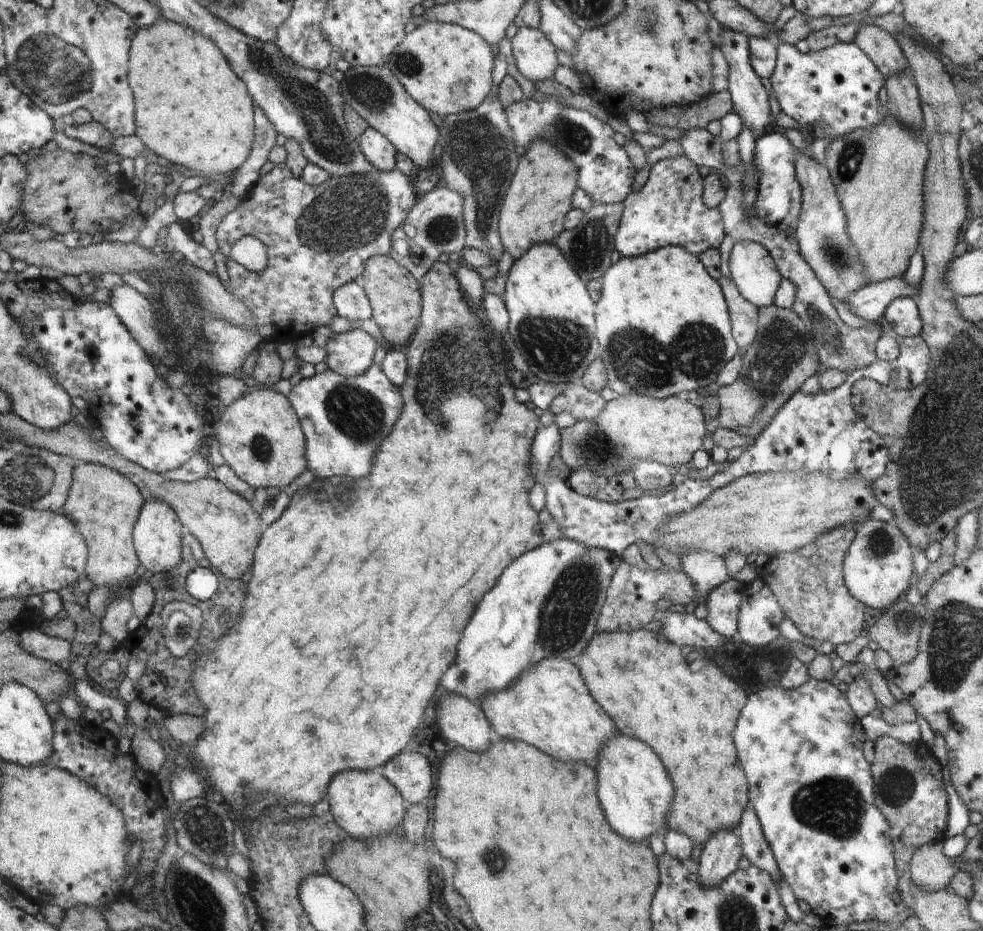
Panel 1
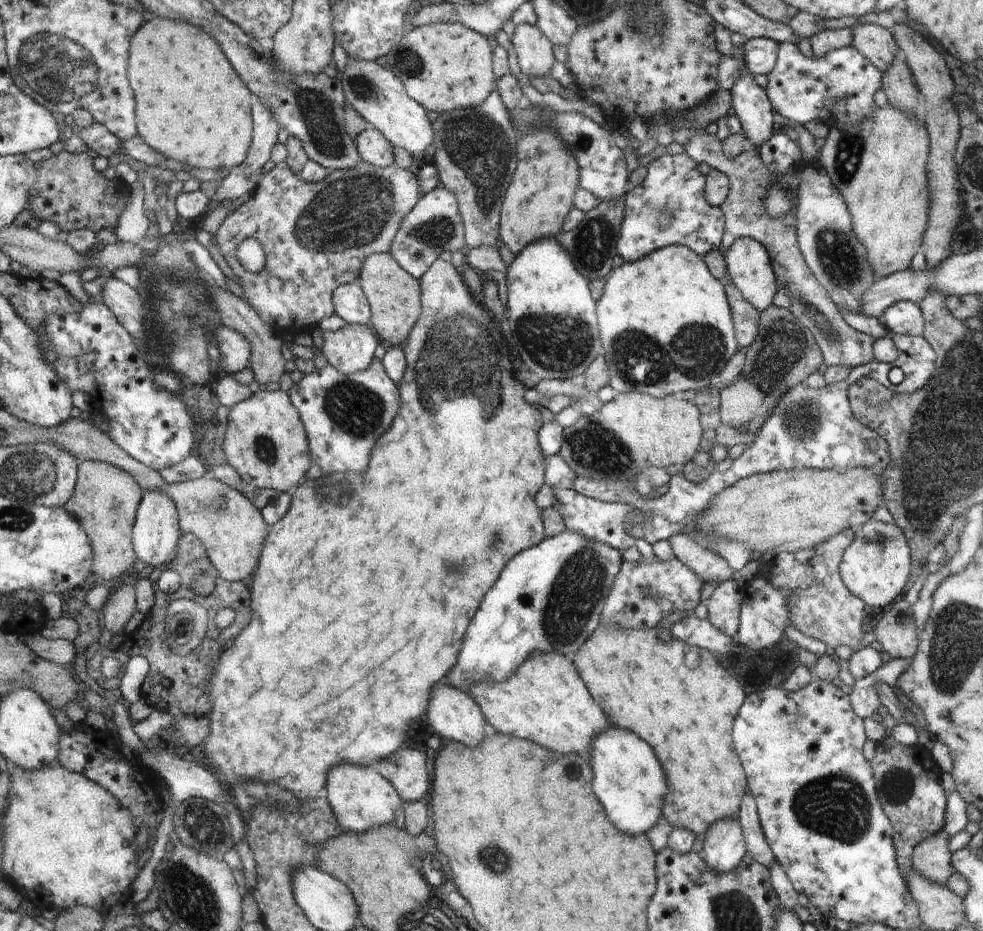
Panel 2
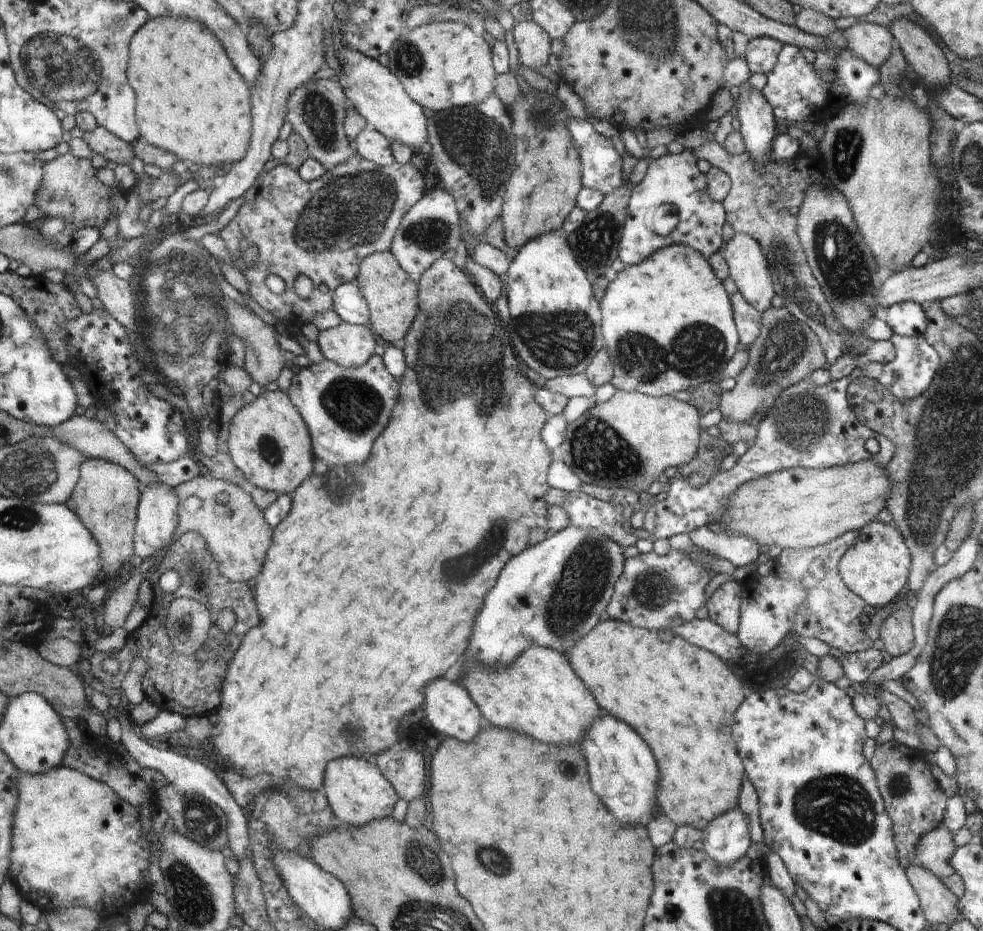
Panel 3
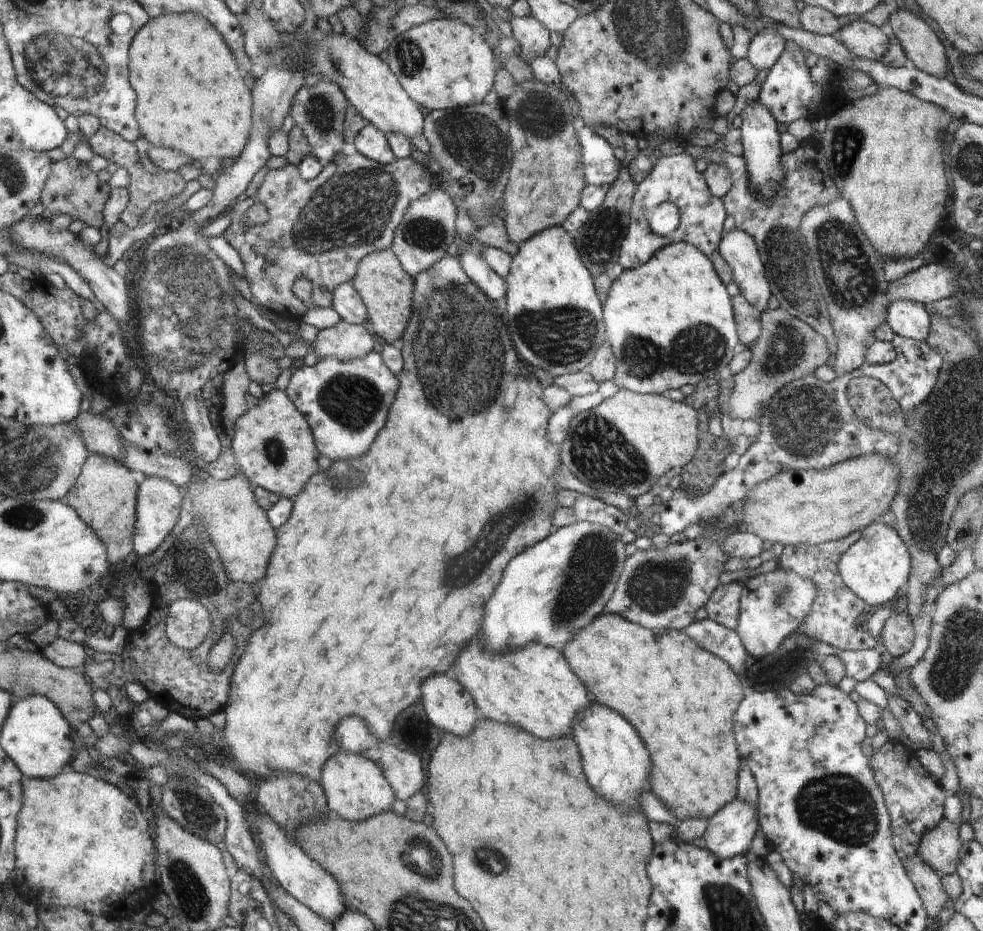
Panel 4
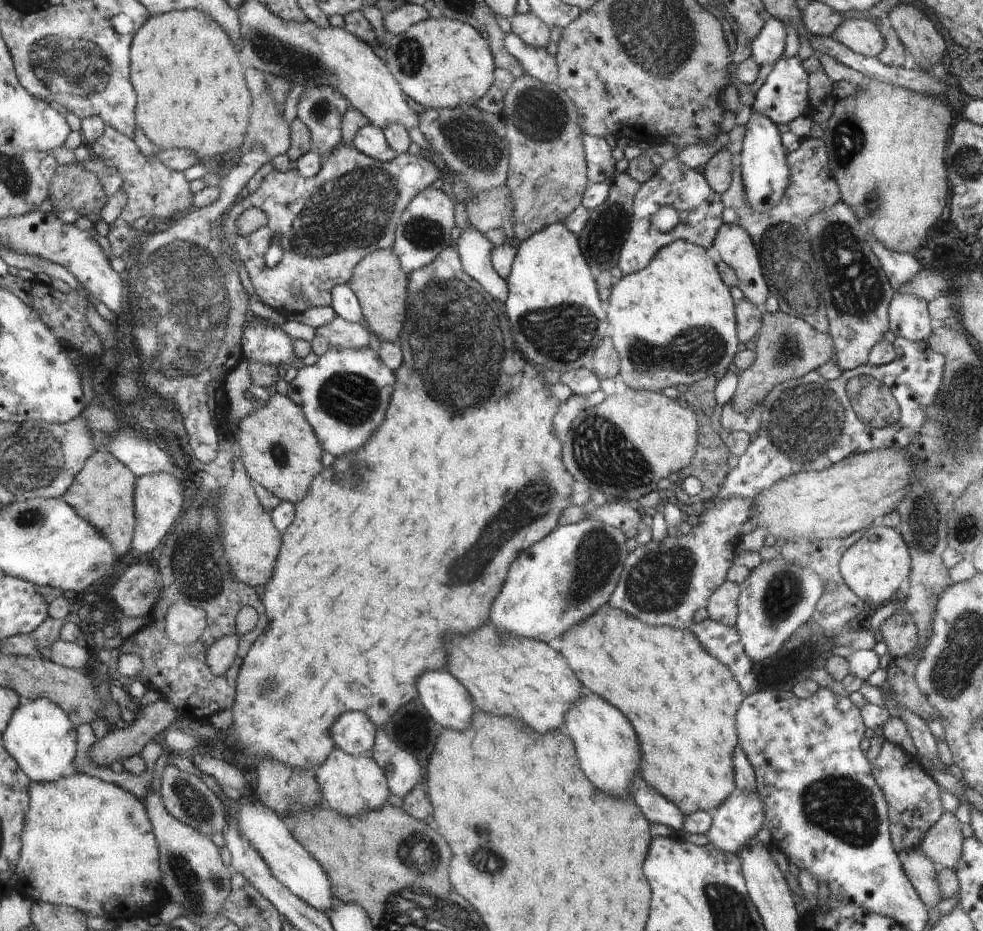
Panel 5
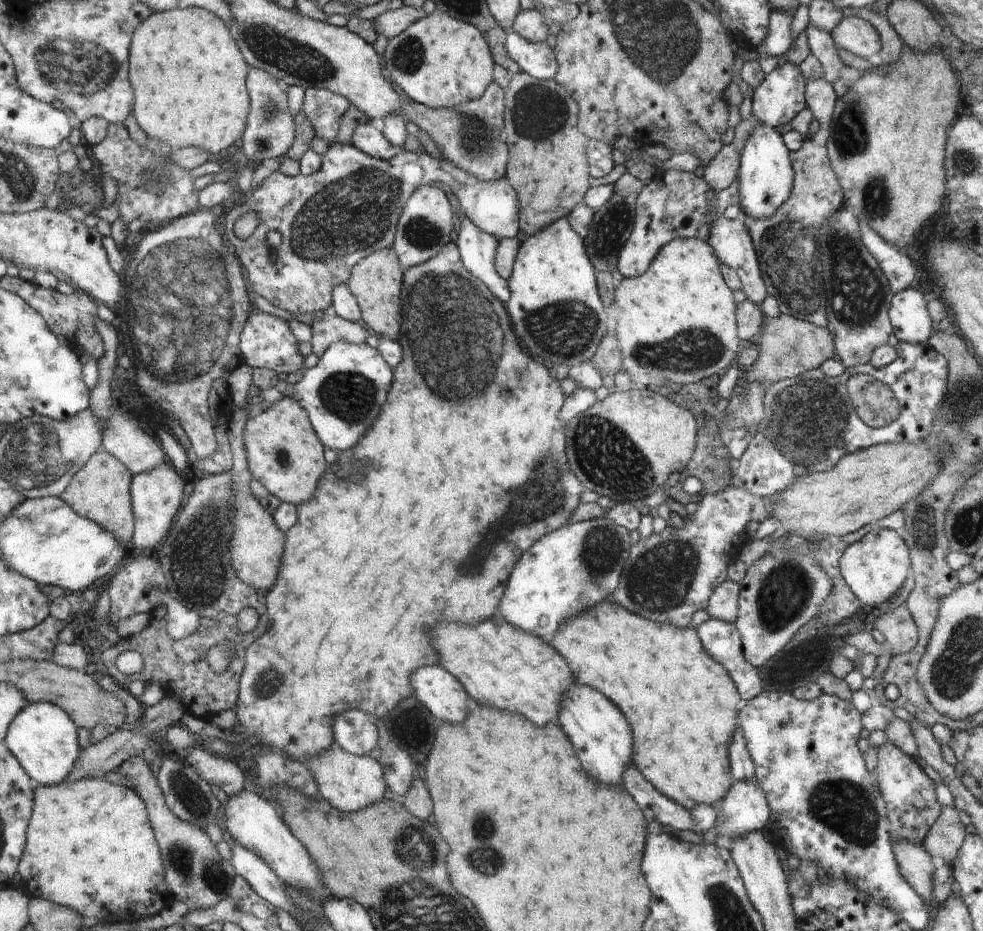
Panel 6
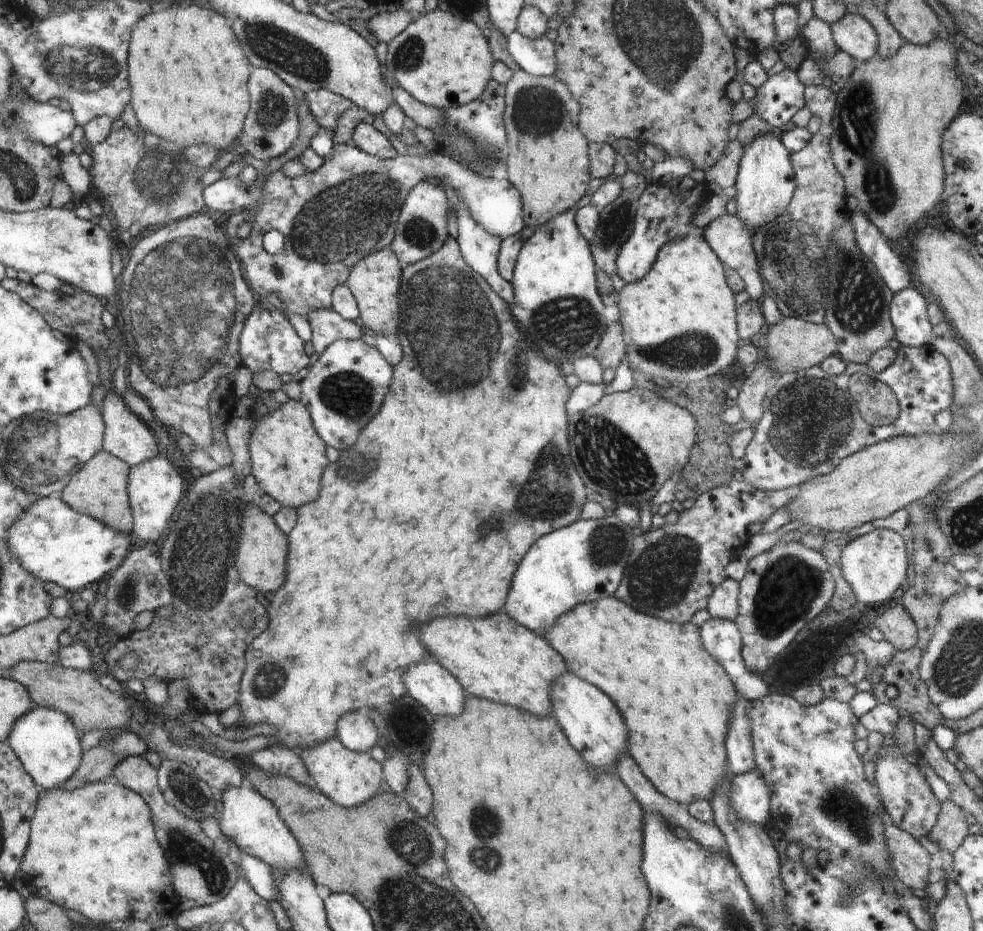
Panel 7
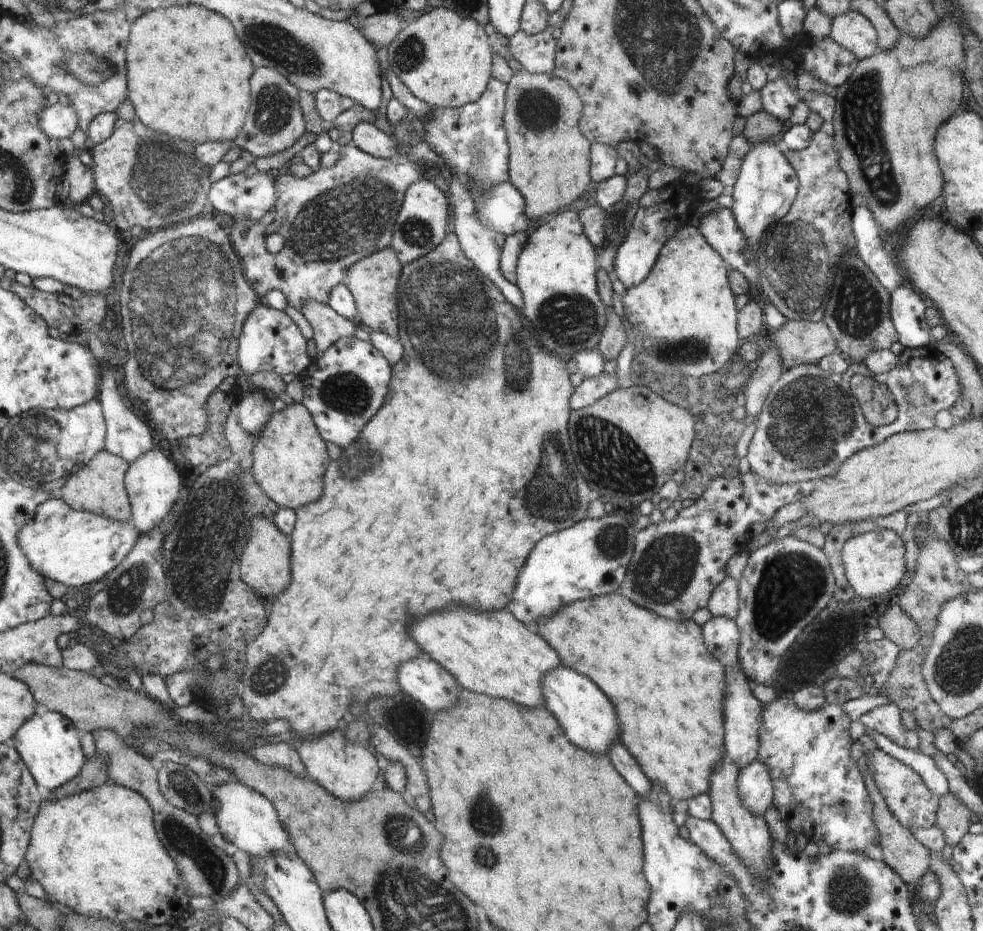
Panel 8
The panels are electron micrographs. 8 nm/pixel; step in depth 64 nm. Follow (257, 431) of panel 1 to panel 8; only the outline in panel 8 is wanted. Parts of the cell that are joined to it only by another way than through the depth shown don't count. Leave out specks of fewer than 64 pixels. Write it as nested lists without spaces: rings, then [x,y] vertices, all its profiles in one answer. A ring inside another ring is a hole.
[[[294,403],[282,411],[272,413],[262,432],[256,436],[250,473],[262,492],[282,508],[298,510],[307,504],[316,503],[318,490],[320,496],[323,495],[322,476],[331,459],[326,452],[326,442],[306,407],[302,403]]]

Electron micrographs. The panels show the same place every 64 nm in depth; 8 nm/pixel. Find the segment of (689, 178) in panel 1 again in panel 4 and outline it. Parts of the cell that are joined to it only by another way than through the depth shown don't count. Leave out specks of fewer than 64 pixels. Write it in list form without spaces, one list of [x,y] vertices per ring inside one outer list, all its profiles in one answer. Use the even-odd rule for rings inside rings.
[[[684,151],[678,155],[662,155],[655,159],[652,172],[637,184],[636,192],[632,197],[630,224],[626,229],[625,239],[619,252],[619,263],[624,270],[641,267],[661,248],[676,242],[692,244],[709,257],[712,252],[718,251],[722,241],[722,226],[727,215],[724,202],[710,192],[705,175],[696,170],[691,156]],[[662,202],[676,204],[680,213],[677,219],[679,225],[667,236],[655,234],[649,224],[651,211]]]

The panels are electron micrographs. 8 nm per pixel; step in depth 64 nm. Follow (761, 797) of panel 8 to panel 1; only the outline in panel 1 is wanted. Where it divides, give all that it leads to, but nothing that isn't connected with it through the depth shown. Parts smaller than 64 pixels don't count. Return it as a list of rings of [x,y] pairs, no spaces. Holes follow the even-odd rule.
[[[735,830],[713,833],[703,845],[698,860],[697,874],[704,887],[720,884],[739,868],[738,862],[744,855],[740,844],[740,836]]]

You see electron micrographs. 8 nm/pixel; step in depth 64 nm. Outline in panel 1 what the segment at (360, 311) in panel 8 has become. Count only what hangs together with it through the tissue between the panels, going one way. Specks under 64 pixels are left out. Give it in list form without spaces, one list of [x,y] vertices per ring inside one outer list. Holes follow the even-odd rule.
[[[379,255],[365,261],[359,281],[373,308],[374,322],[386,338],[386,345],[409,346],[410,338],[417,330],[418,320],[421,320],[420,308],[424,308],[423,297],[418,292],[414,276],[389,255]]]

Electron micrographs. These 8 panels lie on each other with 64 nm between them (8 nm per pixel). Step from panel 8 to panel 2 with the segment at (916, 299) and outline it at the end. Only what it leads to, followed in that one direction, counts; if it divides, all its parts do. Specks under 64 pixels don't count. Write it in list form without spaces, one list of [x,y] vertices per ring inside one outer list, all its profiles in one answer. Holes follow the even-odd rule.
[[[899,301],[892,304],[882,315],[882,322],[889,332],[918,337],[923,334],[925,323],[916,303]]]

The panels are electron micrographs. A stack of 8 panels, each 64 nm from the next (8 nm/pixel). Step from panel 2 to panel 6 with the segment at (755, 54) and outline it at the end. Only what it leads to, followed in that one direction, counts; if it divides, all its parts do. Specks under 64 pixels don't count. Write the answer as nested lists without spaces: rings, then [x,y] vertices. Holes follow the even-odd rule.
[[[780,10],[772,12],[766,40],[756,49],[760,55],[766,54],[766,56],[774,56],[774,58],[779,59],[790,49],[792,19],[793,16],[786,14],[786,12],[780,12]]]

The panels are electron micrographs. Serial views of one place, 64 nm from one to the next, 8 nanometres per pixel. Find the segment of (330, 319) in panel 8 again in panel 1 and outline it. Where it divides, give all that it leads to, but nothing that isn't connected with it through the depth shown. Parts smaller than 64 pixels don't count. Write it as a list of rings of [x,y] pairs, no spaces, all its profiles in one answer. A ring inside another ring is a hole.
[[[362,329],[334,335],[327,346],[330,371],[342,377],[356,377],[368,371],[378,348],[375,340]]]

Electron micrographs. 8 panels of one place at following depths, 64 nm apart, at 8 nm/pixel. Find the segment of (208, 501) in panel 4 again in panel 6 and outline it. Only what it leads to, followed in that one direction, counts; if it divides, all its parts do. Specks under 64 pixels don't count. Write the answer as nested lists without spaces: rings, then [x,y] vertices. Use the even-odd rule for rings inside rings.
[[[250,407],[236,408],[230,426],[230,442],[232,443],[235,465],[231,474],[234,478],[234,490],[238,492],[236,496],[236,516],[234,516],[234,524],[236,524],[236,534],[234,534],[234,542],[232,542],[232,554],[234,566],[242,580],[246,584],[250,584],[254,588],[264,588],[268,590],[278,574],[278,566],[280,566],[280,556],[285,552],[285,533],[277,527],[272,516],[260,506],[260,503],[250,492],[250,480],[252,474],[249,470],[249,461],[246,458],[246,450],[244,448],[244,428],[246,422],[250,420]]]

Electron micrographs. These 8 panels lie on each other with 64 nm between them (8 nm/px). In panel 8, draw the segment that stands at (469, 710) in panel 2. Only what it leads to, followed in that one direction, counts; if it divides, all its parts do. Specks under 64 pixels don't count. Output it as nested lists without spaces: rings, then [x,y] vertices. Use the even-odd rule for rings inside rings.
[[[428,654],[402,662],[398,668],[401,691],[434,712],[452,708],[458,700],[460,686],[456,679]]]

